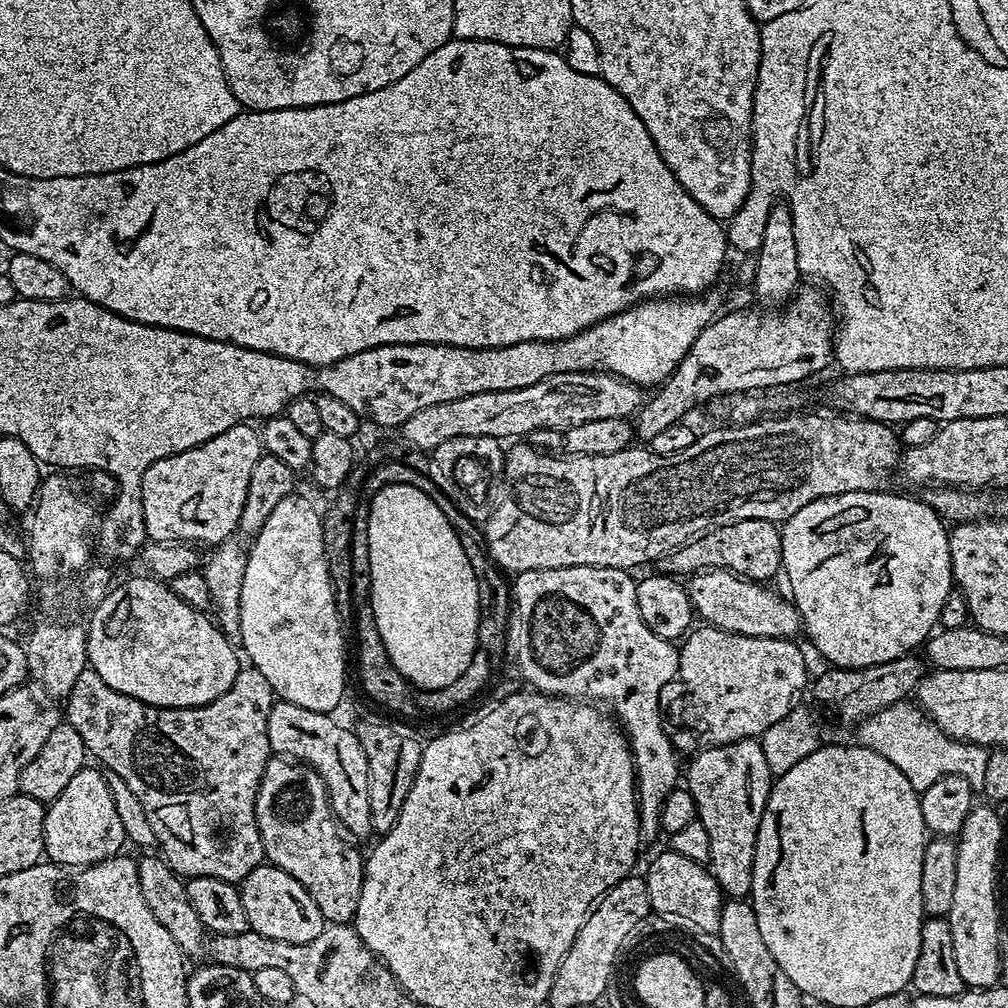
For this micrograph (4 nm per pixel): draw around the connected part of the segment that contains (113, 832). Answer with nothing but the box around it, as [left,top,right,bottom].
[44,768,126,870]

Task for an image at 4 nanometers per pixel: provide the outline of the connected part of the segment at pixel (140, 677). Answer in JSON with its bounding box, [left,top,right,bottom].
[86,578,238,708]

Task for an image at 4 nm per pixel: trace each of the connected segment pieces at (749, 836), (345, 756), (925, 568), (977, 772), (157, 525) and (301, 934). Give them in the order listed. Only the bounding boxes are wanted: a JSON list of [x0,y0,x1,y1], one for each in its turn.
[[686,738,774,897],[268,702,368,807],[780,491,954,668],[855,702,989,793],[138,423,262,546],[238,862,326,944]]

